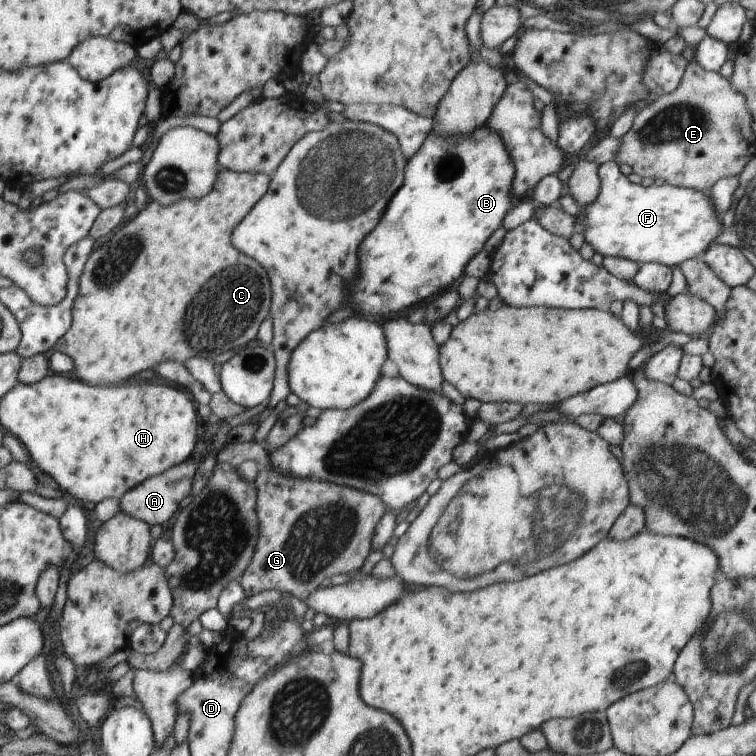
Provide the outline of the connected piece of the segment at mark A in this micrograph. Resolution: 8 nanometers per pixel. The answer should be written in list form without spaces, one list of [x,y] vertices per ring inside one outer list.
[[[188,457],[180,464],[170,467],[162,474],[151,476],[143,480],[138,486],[129,490],[120,499],[121,511],[134,519],[147,522],[150,526],[168,522],[177,509],[181,509],[189,500],[192,481],[196,470],[200,468],[201,462],[194,457]]]

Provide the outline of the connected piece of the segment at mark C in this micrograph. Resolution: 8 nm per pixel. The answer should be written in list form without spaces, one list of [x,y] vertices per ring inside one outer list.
[[[221,169],[217,172],[217,177],[212,190],[201,199],[182,199],[177,203],[168,206],[160,206],[158,202],[152,201],[146,208],[141,210],[128,224],[114,232],[112,238],[108,238],[106,243],[102,243],[100,248],[96,248],[86,261],[82,276],[78,296],[73,306],[73,321],[68,332],[58,340],[53,350],[65,352],[74,361],[74,371],[71,375],[76,376],[88,384],[118,384],[128,380],[130,376],[150,370],[156,364],[164,360],[174,360],[174,362],[186,362],[192,356],[204,356],[209,360],[224,352],[235,352],[244,345],[256,341],[256,334],[260,324],[270,316],[271,312],[271,282],[266,276],[266,270],[250,260],[248,256],[236,252],[236,247],[232,246],[232,231],[240,224],[240,221],[254,208],[254,205],[266,194],[269,189],[271,176],[266,173],[251,173],[246,171],[233,171]]]

